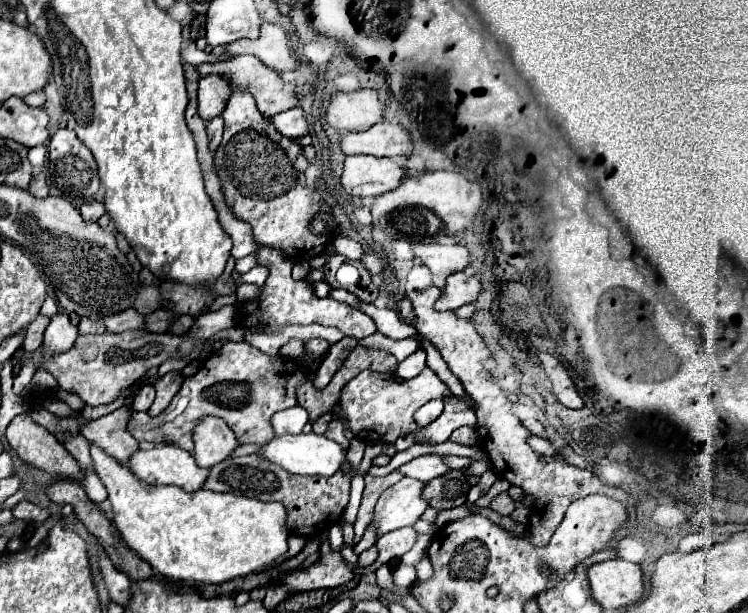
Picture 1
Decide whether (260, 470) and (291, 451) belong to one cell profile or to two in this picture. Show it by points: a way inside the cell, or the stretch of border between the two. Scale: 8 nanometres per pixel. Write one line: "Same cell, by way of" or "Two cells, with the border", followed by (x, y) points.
Two cells, with the border (256, 453), (263, 460), (279, 465), (282, 469), (295, 476), (329, 477), (334, 475), (336, 471), (341, 470)

